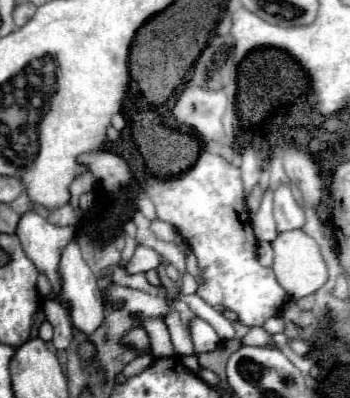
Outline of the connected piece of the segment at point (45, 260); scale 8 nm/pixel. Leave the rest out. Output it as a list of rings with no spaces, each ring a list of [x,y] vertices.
[[[38,213],[22,215],[16,231],[26,257],[36,265],[38,273],[44,273],[50,281],[52,293],[58,295],[62,291],[62,277],[60,277],[60,257],[64,247],[74,239],[76,227],[58,227],[48,223]]]

